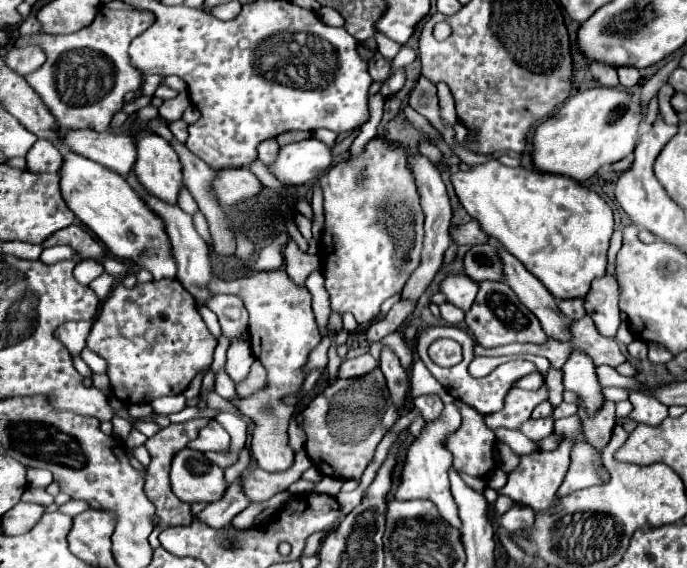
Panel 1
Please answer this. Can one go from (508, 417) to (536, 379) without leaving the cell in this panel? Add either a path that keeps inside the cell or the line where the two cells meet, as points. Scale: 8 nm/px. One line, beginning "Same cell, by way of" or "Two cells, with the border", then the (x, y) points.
Two cells, with the border (515, 386), (525, 390), (536, 390), (540, 389), (540, 387), (545, 382)

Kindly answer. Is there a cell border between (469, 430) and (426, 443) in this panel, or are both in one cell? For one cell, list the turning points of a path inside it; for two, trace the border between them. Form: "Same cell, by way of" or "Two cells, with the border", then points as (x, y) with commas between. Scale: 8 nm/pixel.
Two cells, with the border (453, 468), (453, 455), (445, 448), (444, 443), (446, 437), (451, 432), (458, 430), (461, 425), (461, 409), (454, 403)

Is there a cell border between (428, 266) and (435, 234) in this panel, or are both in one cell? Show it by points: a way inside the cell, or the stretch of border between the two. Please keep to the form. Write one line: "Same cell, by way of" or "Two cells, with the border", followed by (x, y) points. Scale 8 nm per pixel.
Same cell, by way of (436, 256)

